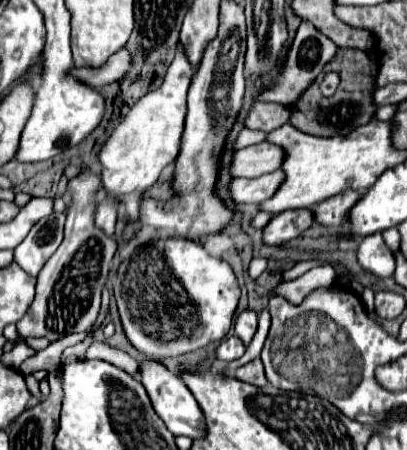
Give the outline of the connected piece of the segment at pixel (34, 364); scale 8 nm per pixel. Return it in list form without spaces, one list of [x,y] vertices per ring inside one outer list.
[[[72,333],[66,335],[64,339],[56,341],[56,343],[50,343],[46,349],[42,349],[42,351],[36,353],[34,357],[26,359],[26,361],[20,365],[20,371],[22,371],[24,375],[32,375],[32,373],[38,371],[38,369],[46,369],[48,373],[56,373],[56,371],[60,369],[60,355],[62,355],[62,351],[64,351],[66,347],[71,347],[82,342],[86,335],[86,333]]]

